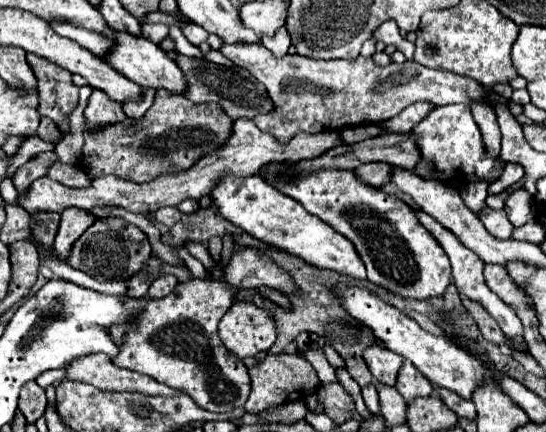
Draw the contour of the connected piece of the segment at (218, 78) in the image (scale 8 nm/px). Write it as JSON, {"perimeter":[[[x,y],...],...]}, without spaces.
{"perimeter":[[[177,53],[175,61],[189,83],[189,91],[185,91],[185,97],[191,99],[193,103],[211,103],[211,101],[219,103],[231,119],[239,119],[239,117],[253,119],[255,115],[267,113],[273,109],[265,87],[247,69],[241,69],[235,65],[225,67],[225,65],[217,65],[199,57],[187,57],[183,53]]]}

